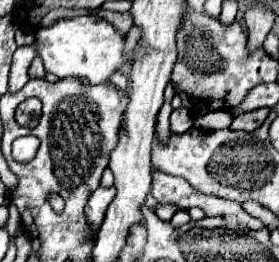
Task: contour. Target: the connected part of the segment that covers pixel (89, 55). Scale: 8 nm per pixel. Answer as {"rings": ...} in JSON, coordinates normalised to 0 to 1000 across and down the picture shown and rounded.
{"rings":[[[269,61],[219,69],[176,107],[125,122],[133,214],[154,229],[161,275],[197,282],[204,298],[312,298],[326,321],[362,321],[427,267],[455,221],[441,214],[448,145],[369,69],[355,61]]]}

